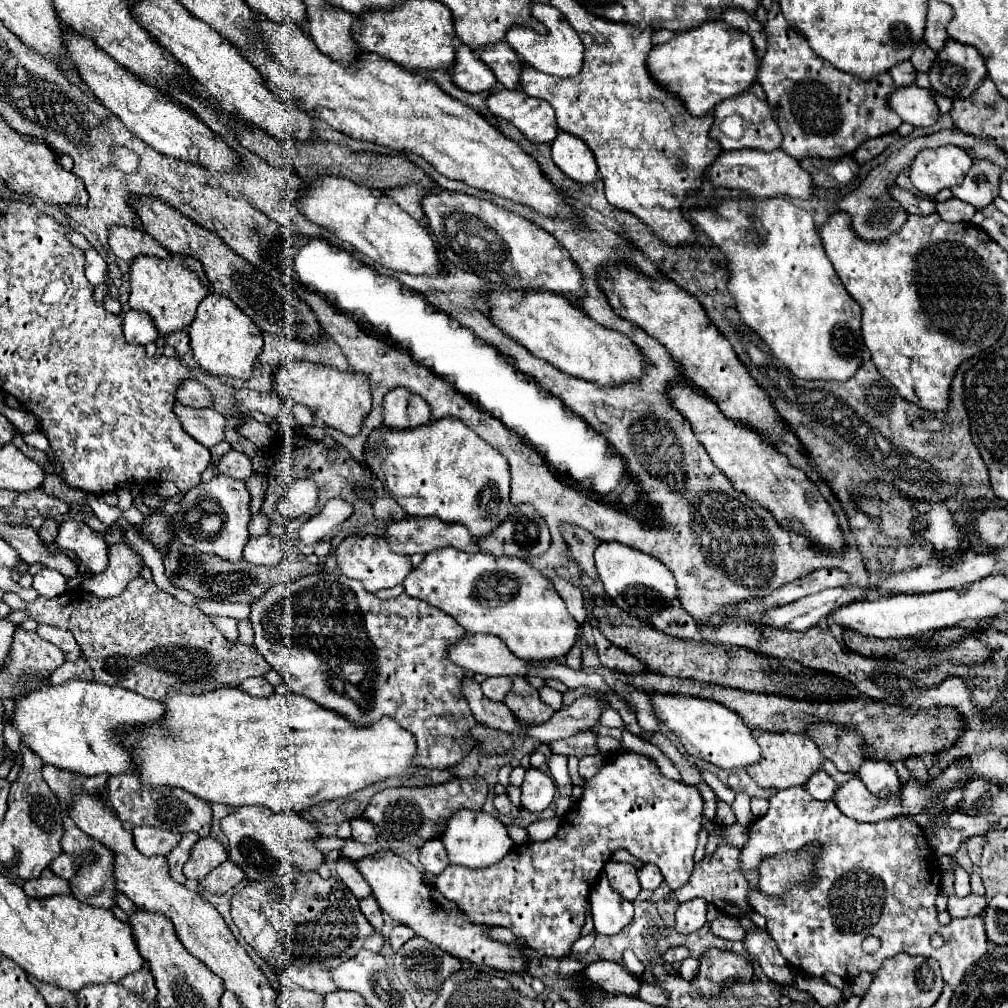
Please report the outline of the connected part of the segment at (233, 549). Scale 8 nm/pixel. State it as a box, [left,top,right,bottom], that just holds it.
[170,474,250,562]

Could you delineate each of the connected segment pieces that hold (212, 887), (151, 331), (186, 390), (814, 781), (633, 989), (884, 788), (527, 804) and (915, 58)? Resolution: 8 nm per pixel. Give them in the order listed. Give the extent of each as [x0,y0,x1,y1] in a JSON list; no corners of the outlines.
[[200,860,244,894],[122,310,158,344],[176,380,214,408],[804,770,836,800],[584,960,640,996],[858,760,900,798],[522,768,554,812],[910,42,936,72]]

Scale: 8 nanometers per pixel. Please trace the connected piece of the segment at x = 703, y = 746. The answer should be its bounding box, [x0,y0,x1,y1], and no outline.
[650,694,760,768]

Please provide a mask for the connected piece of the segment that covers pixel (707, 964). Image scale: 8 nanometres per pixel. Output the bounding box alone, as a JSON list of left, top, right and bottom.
[692,948,752,998]

